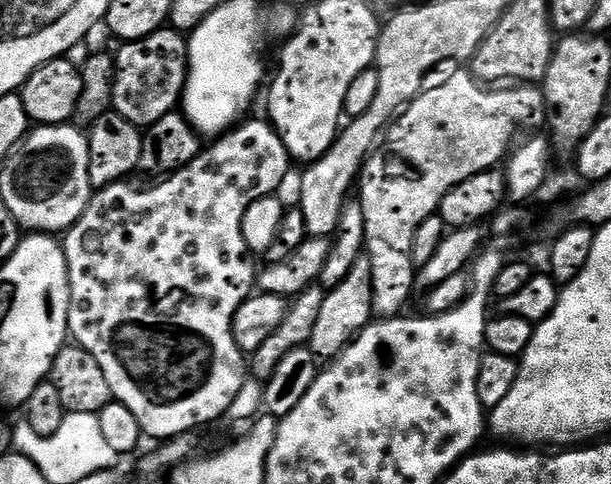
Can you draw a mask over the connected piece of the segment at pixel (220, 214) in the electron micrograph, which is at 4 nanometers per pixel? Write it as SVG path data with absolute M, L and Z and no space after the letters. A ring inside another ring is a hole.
M265 119L249 120L242 120L232 129L220 134L214 140L217 141L214 145L206 144L200 155L191 159L191 163L173 170L150 189L140 189L139 186L132 185L132 180L126 179L96 190L87 203L87 211L83 211L81 218L63 237L65 258L69 264L69 331L72 340L82 345L91 355L95 355L99 367L103 367L103 375L107 375L107 383L114 398L135 411L135 419L139 419L141 432L146 438L172 439L190 434L193 431L191 429L197 429L200 425L209 425L212 421L219 420L245 389L247 357L237 345L235 322L239 307L255 292L259 265L253 262L256 261L254 254L247 247L247 239L243 239L243 215L247 207L255 203L255 199L278 192L277 188L284 183L289 165L291 166L287 147L273 124Z

